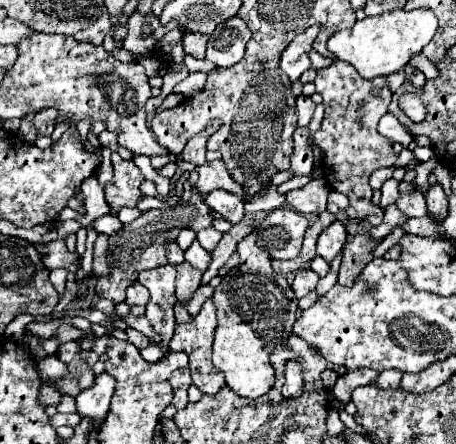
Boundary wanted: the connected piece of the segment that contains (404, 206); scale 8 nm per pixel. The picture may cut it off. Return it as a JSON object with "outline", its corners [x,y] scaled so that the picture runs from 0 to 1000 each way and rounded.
{"outline":[[[899,432],[899,437],[886,437],[873,446],[868,464],[877,468],[882,482],[890,486],[921,486],[921,491],[939,491],[947,495],[952,505],[965,505],[952,486],[939,482],[939,464],[934,464],[934,450],[925,441],[925,432]]]}

